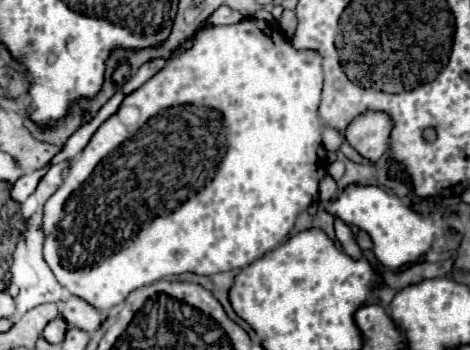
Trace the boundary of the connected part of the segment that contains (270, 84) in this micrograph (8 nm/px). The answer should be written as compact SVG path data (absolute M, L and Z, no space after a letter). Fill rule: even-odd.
M244 18L230 26L204 28L188 50L170 58L158 74L124 98L124 106L138 110L138 120L124 126L124 120L118 114L112 114L96 130L88 146L78 154L78 160L70 168L64 184L48 198L44 206L44 260L54 272L56 280L72 294L90 302L94 308L108 310L120 304L132 290L150 286L166 276L178 276L186 272L212 276L218 272L238 270L274 250L290 234L298 214L306 210L308 204L318 200L318 184L322 176L326 176L326 168L322 164L322 156L326 156L322 146L322 120L318 118L320 94L322 56L316 50L296 50L276 22L270 24L256 18Z

